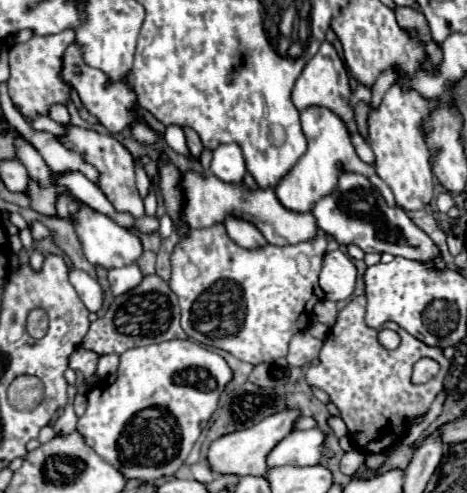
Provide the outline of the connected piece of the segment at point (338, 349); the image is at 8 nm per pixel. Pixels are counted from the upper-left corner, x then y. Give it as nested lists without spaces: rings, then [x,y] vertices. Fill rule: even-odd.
[[[354,297],[336,315],[336,321],[330,327],[324,339],[324,347],[320,351],[320,365],[310,367],[306,371],[306,381],[308,385],[322,389],[330,395],[332,403],[340,409],[354,443],[360,449],[366,449],[370,441],[380,441],[378,443],[382,445],[378,447],[380,451],[368,451],[368,453],[382,453],[384,449],[388,449],[388,445],[392,445],[404,435],[406,423],[410,419],[428,411],[430,403],[444,387],[442,383],[450,371],[450,359],[444,357],[444,351],[440,347],[424,345],[422,341],[418,341],[392,321],[388,321],[388,325],[382,325],[380,329],[368,327],[364,321],[364,313],[366,313],[364,297]],[[382,329],[394,329],[400,335],[400,345],[394,351],[388,351],[378,343],[378,333]],[[422,357],[436,359],[440,363],[440,373],[432,377],[426,385],[412,385],[410,381],[412,367]],[[386,427],[392,437],[390,443],[382,441],[382,431]]]

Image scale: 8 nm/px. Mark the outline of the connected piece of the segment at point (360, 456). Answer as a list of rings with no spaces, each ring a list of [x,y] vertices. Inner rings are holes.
[[[360,449],[346,453],[346,455],[342,457],[342,461],[340,461],[342,473],[344,473],[344,475],[354,475],[354,473],[358,471],[358,467],[364,463],[364,459],[366,459],[366,453],[360,451]]]

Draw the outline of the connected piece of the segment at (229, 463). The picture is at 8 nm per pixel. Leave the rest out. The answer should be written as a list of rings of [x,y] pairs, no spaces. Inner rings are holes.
[[[284,409],[280,413],[274,413],[272,417],[266,417],[264,421],[256,423],[254,427],[248,427],[248,429],[242,429],[242,431],[234,431],[234,433],[228,433],[228,435],[216,439],[210,445],[210,451],[208,451],[208,463],[210,463],[212,471],[216,471],[216,473],[234,473],[238,477],[244,477],[244,475],[266,475],[266,471],[268,471],[268,465],[266,465],[268,453],[288,433],[294,431],[294,425],[296,425],[298,417],[300,417],[298,409]]]

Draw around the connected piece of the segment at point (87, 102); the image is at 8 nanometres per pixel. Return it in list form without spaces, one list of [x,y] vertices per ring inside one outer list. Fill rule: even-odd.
[[[72,41],[68,45],[68,49],[64,51],[64,65],[62,65],[62,71],[60,71],[60,79],[78,93],[82,105],[88,109],[90,115],[98,117],[98,121],[114,135],[114,133],[120,133],[124,131],[130,123],[134,123],[136,119],[140,119],[140,107],[138,107],[138,99],[136,99],[136,91],[130,83],[128,77],[124,79],[118,79],[118,81],[112,81],[104,71],[96,69],[96,67],[90,67],[86,61],[84,61],[84,55],[82,55],[82,47]]]

